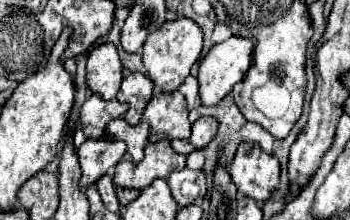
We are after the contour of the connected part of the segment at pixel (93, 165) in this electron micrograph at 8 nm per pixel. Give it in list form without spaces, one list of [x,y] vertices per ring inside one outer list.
[[[85,140],[77,148],[77,158],[81,164],[81,180],[79,188],[85,190],[87,186],[95,184],[101,176],[105,176],[121,158],[125,156],[125,144],[121,140]]]

